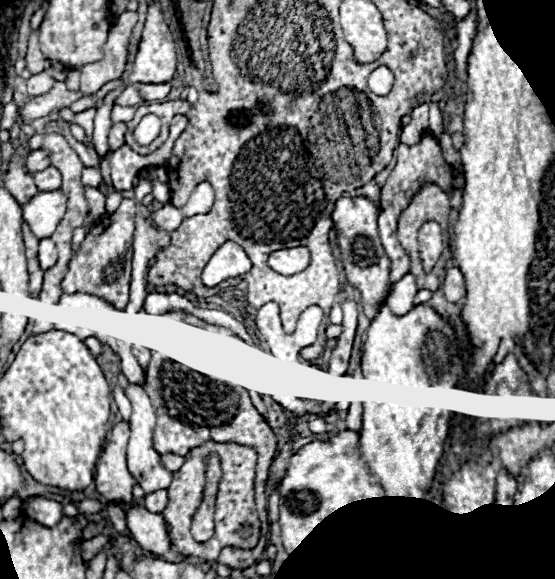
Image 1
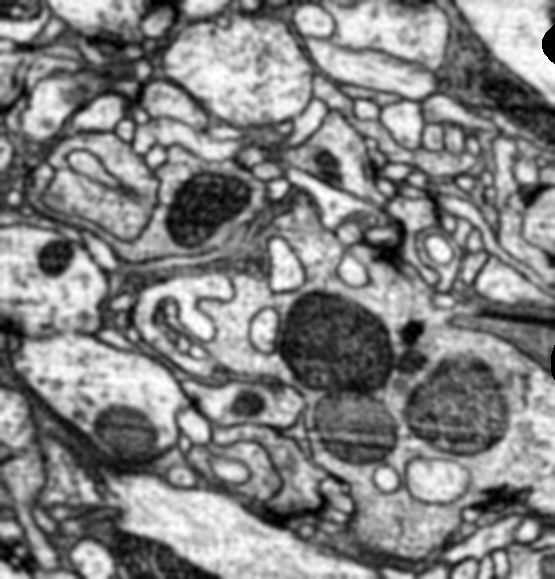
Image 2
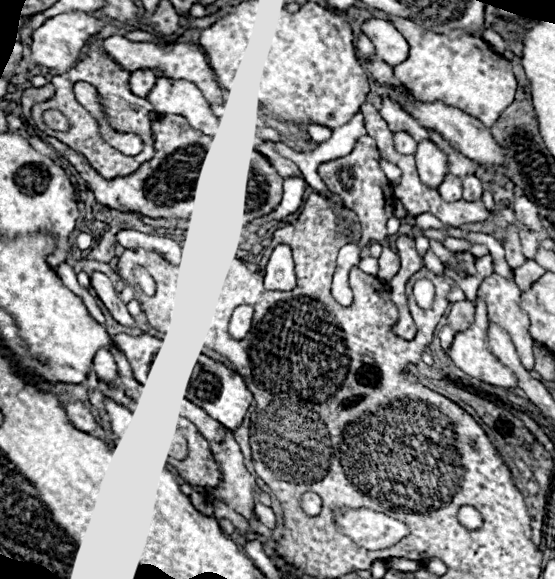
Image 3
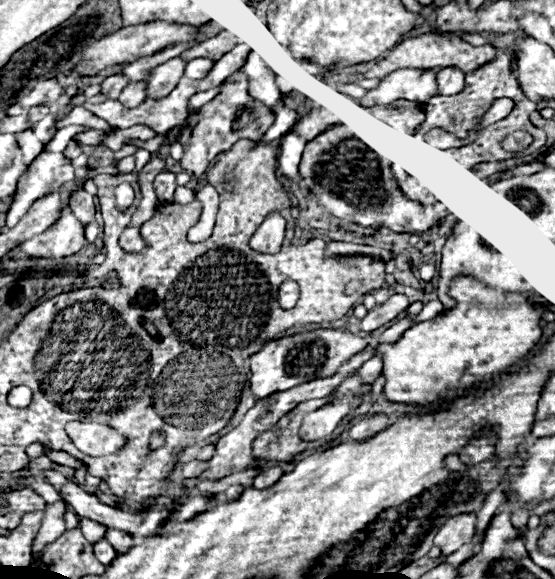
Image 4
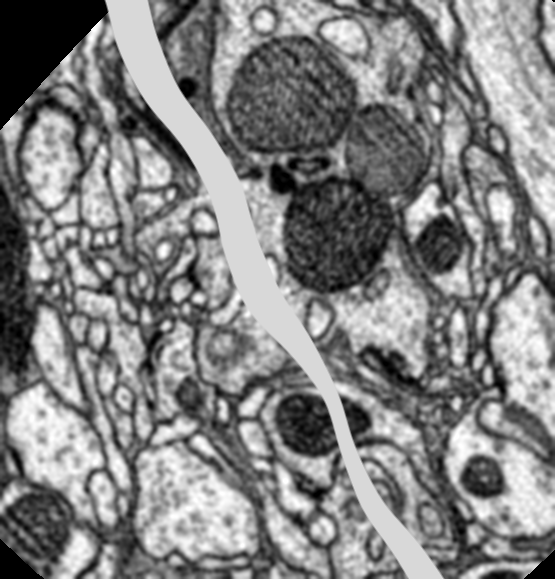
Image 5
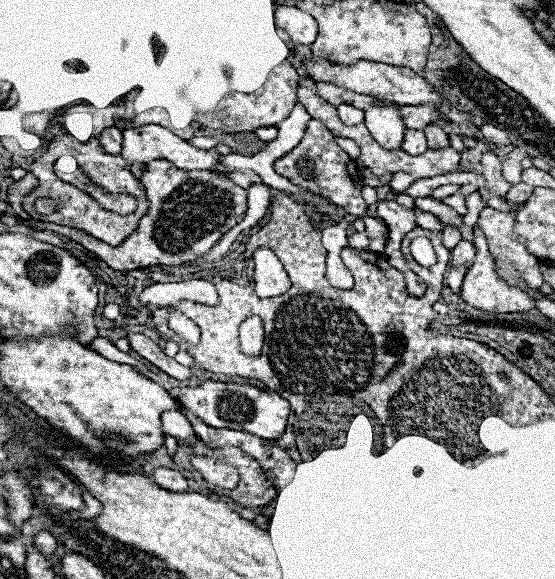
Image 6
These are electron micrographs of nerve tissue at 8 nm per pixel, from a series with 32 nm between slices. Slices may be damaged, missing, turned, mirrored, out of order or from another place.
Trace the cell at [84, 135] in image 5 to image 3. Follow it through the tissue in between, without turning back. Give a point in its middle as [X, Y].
[547, 367]

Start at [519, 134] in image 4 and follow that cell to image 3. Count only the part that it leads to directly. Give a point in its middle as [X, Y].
[56, 121]

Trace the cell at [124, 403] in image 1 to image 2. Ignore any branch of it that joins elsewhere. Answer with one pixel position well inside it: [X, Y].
[222, 133]

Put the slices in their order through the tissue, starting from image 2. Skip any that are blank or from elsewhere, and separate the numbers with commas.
2, 1, 6, 3, 4, 5

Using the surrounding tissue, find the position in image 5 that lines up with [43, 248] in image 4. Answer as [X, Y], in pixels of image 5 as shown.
[145, 148]

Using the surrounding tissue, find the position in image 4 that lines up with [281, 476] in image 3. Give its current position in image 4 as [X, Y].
[194, 425]

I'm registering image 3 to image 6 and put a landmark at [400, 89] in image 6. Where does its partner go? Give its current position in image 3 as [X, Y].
[461, 136]

